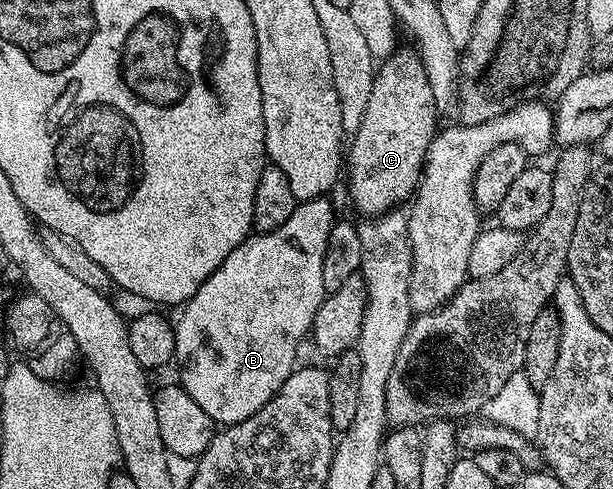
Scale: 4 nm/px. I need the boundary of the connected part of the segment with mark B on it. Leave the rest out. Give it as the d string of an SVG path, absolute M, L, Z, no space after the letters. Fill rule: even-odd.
M323 196L298 202L292 216L280 228L251 233L246 241L228 252L228 260L181 307L182 315L176 318L174 327L174 357L177 365L186 369L180 385L219 427L234 426L260 412L296 368L298 345L305 334L307 337L311 333L314 317L327 295L320 268L324 268L328 232L332 232L336 221L330 200Z

